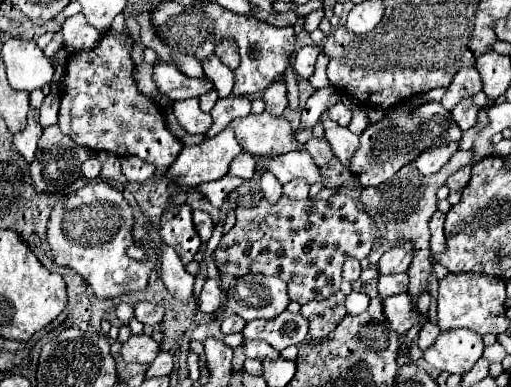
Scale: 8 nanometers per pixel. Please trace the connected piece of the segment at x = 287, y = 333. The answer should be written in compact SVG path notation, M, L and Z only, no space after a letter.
M283 312L273 320L251 320L243 328L245 340L263 340L277 348L279 352L291 344L301 344L307 340L307 320L299 314Z

